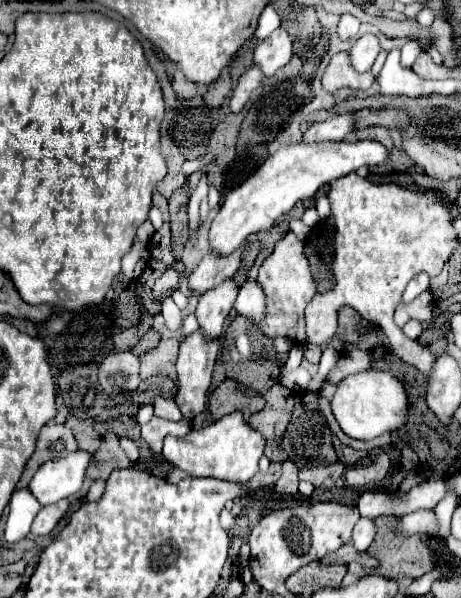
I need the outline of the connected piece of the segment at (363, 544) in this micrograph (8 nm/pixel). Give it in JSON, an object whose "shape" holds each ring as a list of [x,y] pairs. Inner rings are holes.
{"shape":[[[360,519],[352,531],[352,543],[356,547],[356,551],[366,551],[370,547],[370,543],[374,541],[374,535],[376,535],[376,527],[374,527],[374,521],[372,519]]]}

